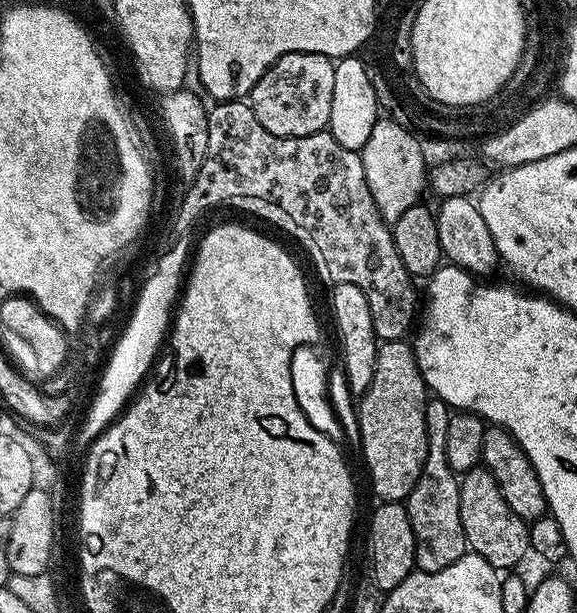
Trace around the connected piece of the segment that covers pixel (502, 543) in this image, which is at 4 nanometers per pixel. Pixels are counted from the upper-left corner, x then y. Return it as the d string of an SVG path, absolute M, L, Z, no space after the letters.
M476 467L462 474L459 494L461 495L461 527L465 531L470 552L481 555L481 559L485 559L495 569L514 570L511 568L523 556L528 556L529 525L512 511L509 503L505 503L505 495L501 495L501 487L497 487L497 479L493 479L493 475L485 467Z

